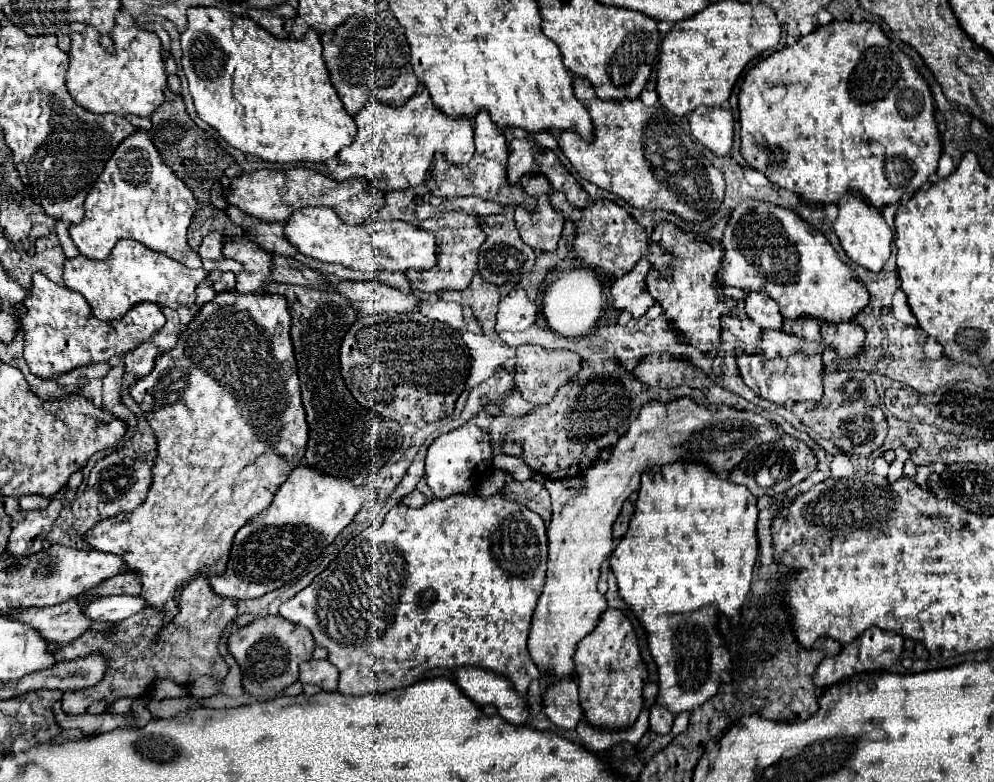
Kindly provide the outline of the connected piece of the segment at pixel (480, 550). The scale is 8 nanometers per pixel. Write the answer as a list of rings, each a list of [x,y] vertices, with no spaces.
[[[457,494],[449,496],[445,500],[429,500],[421,508],[411,506],[393,506],[381,526],[369,526],[361,534],[357,534],[353,540],[349,540],[343,550],[331,560],[331,564],[299,594],[295,594],[291,600],[283,602],[279,608],[279,614],[299,626],[305,626],[313,632],[315,644],[325,648],[329,652],[329,662],[339,668],[339,692],[341,694],[369,694],[369,692],[389,692],[395,688],[411,686],[413,682],[421,680],[423,674],[427,674],[433,668],[447,668],[455,670],[459,666],[475,666],[483,670],[491,670],[499,676],[509,678],[513,688],[519,696],[523,696],[533,680],[541,678],[539,668],[533,664],[529,650],[527,650],[527,638],[529,638],[529,626],[531,616],[537,606],[539,594],[543,590],[545,582],[545,570],[547,570],[547,536],[545,536],[545,522],[539,514],[531,512],[529,508],[505,498],[503,494],[495,494],[489,498],[481,496],[469,496],[469,494]]]

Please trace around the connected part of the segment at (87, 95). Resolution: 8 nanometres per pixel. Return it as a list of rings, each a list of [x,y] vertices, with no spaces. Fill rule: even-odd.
[[[87,26],[83,32],[71,36],[71,64],[67,70],[67,88],[77,104],[95,114],[113,112],[117,116],[137,114],[151,116],[153,110],[165,100],[167,74],[161,54],[161,42],[155,32],[141,30],[139,26],[111,30],[115,54],[109,54],[99,44],[97,28]]]

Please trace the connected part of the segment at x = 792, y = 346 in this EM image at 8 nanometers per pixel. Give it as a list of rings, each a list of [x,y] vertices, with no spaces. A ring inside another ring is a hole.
[[[765,330],[761,336],[761,346],[759,346],[759,354],[767,356],[767,358],[787,358],[795,352],[803,352],[803,354],[823,354],[827,350],[827,344],[823,340],[815,340],[815,344],[811,344],[811,340],[799,340],[799,336],[791,336],[791,332],[783,332],[783,330]]]

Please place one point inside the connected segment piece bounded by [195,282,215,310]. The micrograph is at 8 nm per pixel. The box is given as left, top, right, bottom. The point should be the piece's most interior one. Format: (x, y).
(204, 291)

